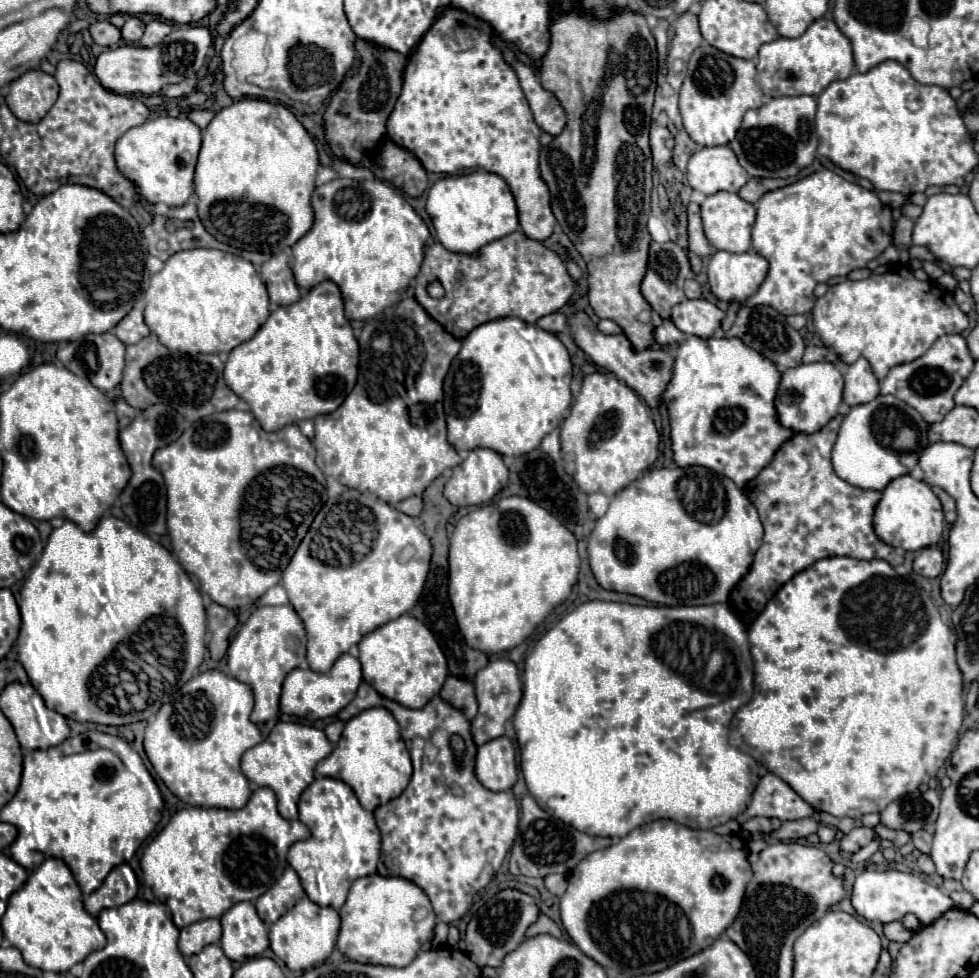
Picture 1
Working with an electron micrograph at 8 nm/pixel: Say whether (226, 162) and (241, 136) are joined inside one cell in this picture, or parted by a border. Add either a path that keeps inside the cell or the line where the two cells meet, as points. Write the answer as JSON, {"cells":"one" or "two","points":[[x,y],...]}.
{"cells":"one","points":[[236,150]]}

